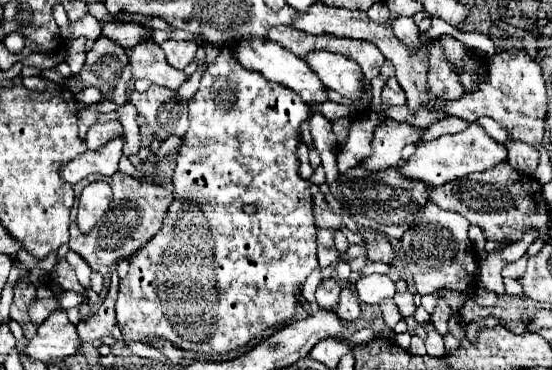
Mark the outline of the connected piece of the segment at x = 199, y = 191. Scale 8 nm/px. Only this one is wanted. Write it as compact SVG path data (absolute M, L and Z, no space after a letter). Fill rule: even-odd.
M225 47L217 55L215 63L203 73L201 85L195 93L195 97L189 101L189 129L183 137L183 145L175 159L175 173L173 173L173 203L167 209L163 227L159 233L147 241L133 257L131 267L125 279L119 281L119 297L115 303L117 311L117 323L121 327L125 343L131 341L145 341L149 337L165 337L179 349L187 349L193 353L229 353L239 349L241 345L249 343L253 337L259 335L259 331L265 331L275 325L283 325L293 319L295 309L301 305L301 287L305 279L311 275L311 271L319 265L317 263L317 247L315 247L315 219L313 219L313 201L309 191L309 181L299 177L299 159L297 159L297 147L303 143L299 137L301 123L311 117L311 107L295 93L293 89L287 89L279 83L267 81L261 73L243 69L239 65L239 59L235 57L235 51Z

